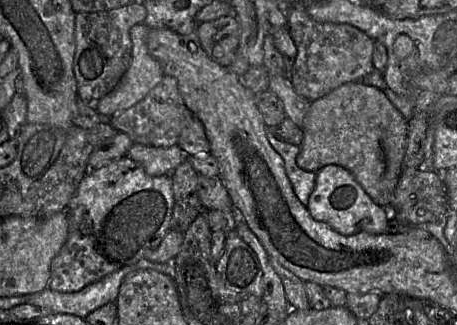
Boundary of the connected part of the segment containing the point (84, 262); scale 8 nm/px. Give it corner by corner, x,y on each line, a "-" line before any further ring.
127,156
100,169
90,168
65,210
68,236
51,262
48,288
61,293
77,292
114,271
136,264
149,250
157,248
171,229
173,205
169,174
149,176

